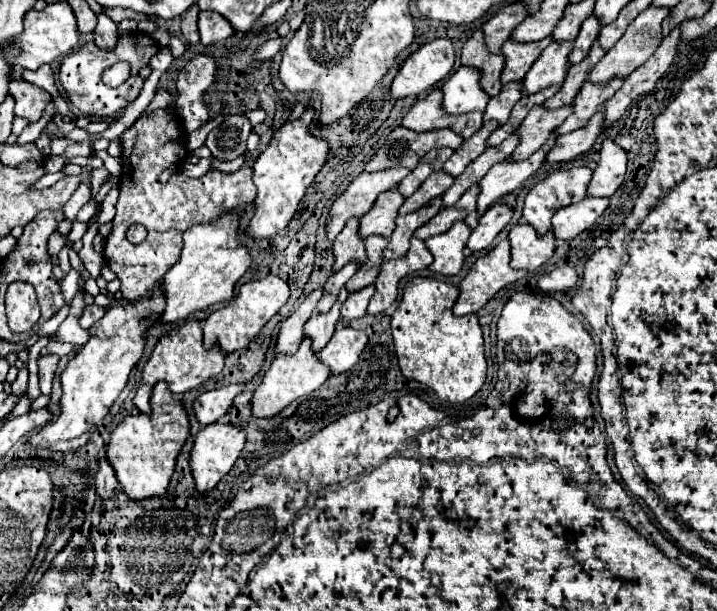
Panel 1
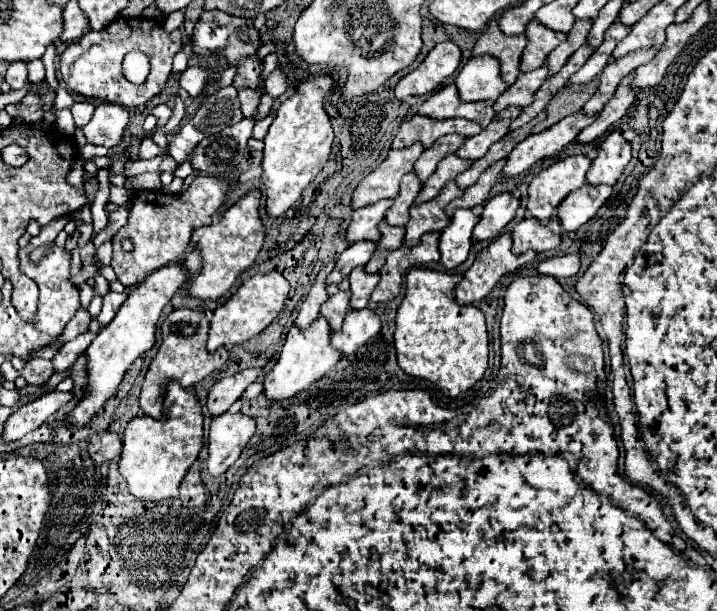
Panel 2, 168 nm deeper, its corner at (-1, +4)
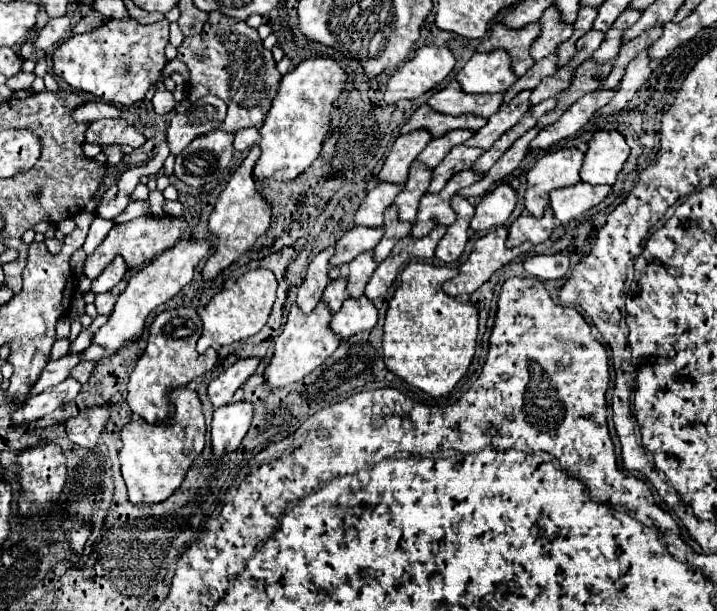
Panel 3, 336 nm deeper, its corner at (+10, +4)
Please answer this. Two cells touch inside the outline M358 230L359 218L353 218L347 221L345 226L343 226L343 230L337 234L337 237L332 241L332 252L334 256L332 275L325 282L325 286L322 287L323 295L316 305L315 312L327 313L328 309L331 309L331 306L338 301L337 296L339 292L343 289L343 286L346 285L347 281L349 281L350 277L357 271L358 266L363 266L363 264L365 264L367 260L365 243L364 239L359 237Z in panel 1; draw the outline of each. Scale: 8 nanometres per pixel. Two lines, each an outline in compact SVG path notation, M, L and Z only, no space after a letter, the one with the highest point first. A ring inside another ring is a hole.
M359 218L347 221L343 230L337 234L333 242L334 262L332 273L336 273L349 262L357 262L363 266L367 260L364 239L359 237Z
M349 262L336 273L332 273L325 282L325 286L322 287L323 295L316 305L315 312L327 313L328 309L331 309L331 306L338 301L337 296L339 292L343 289L343 286L346 285L347 281L349 281L350 277L357 271L357 268L357 262Z

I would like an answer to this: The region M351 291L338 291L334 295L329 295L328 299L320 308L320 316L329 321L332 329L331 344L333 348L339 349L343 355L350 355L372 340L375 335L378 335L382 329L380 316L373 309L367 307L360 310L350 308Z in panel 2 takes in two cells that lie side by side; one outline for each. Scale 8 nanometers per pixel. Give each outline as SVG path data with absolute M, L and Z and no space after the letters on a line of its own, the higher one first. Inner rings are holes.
M338 291L334 295L329 295L328 299L320 308L320 316L329 321L332 332L341 329L346 314L351 311L350 301L351 291Z
M351 309L346 314L341 329L331 333L331 344L343 355L350 355L378 335L381 329L380 316L373 309Z

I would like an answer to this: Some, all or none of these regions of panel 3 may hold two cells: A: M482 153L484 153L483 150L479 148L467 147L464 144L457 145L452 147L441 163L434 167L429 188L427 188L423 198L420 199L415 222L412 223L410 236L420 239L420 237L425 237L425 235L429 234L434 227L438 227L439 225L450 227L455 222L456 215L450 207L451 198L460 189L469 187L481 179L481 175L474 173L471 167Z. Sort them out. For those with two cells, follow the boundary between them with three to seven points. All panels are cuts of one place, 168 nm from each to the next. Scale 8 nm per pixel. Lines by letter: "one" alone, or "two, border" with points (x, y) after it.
A: two, border (470, 169), (456, 172), (438, 191), (426, 194)

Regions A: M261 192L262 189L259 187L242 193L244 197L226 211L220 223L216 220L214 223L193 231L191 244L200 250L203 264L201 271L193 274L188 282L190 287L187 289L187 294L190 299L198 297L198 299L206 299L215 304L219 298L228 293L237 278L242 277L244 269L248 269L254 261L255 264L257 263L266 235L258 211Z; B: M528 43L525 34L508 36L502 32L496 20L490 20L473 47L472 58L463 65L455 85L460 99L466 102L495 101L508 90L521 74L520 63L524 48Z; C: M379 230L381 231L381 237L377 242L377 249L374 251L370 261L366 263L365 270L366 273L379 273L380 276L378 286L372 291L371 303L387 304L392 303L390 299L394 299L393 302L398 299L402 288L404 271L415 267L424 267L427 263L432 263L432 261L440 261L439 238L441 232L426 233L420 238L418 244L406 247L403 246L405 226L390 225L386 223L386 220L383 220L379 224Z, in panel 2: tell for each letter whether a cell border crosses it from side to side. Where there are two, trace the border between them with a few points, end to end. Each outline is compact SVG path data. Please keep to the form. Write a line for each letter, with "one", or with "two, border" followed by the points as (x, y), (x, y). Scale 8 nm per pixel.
A: one
B: two, border (472, 56), (487, 53), (495, 56), (500, 63), (500, 75), (510, 86)
C: two, border (402, 246), (393, 249), (387, 255), (379, 272)

